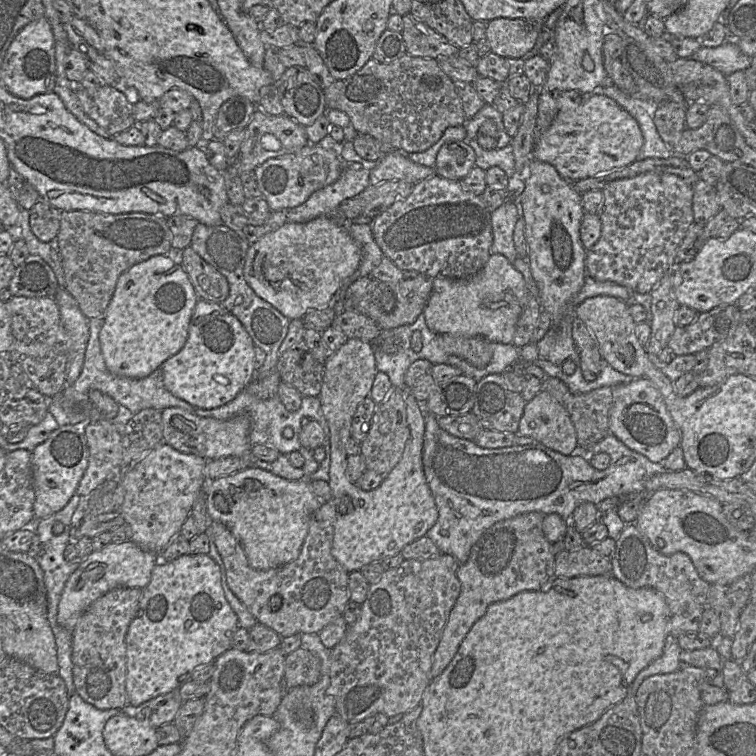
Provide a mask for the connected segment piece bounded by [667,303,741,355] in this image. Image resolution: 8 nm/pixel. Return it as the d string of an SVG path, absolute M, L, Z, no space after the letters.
M722 304L709 311L700 312L685 326L676 326L667 342L675 355L695 354L732 335L741 310L737 304Z

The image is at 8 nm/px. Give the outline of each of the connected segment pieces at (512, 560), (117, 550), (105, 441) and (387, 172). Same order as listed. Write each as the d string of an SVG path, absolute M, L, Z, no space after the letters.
M529 512L510 519L501 520L487 529L472 546L468 560L460 564L457 577L461 584L461 591L448 621L443 629L439 644L433 655L431 678L436 678L451 662L457 650L470 631L474 623L485 613L488 606L494 602L506 600L525 590L540 590L555 578L555 555L552 543L544 536L542 523L545 515L539 512Z
M111 542L99 551L92 551L71 574L58 605L57 623L73 632L80 617L97 599L117 587L144 589L151 580L152 570L160 561L159 555L143 549L134 542Z
M102 418L84 425L88 448L88 465L81 478L76 493L88 495L102 484L113 468L122 460L119 421Z
M393 150L382 155L377 165L370 171L370 185L384 181L404 180L416 184L435 175L433 167L413 162L407 154Z

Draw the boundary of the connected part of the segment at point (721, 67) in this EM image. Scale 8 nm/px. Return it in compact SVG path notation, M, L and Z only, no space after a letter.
M725 41L718 47L700 47L688 59L706 63L725 77L751 66L750 56L744 54L736 43Z

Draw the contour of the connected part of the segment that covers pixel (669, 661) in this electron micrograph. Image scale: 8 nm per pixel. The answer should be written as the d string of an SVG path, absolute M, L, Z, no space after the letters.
M668 636L662 655L637 674L633 683L629 687L628 694L636 697L637 691L642 682L652 675L667 674L680 669L679 655L681 651L682 650L677 643L677 638Z

